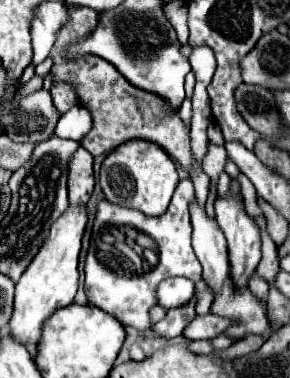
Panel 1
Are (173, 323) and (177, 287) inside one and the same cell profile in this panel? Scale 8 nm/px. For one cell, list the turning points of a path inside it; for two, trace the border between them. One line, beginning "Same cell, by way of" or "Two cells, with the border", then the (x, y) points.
Two cells, with the border (168, 310), (184, 307), (185, 305), (190, 304), (190, 302), (194, 298), (196, 298)

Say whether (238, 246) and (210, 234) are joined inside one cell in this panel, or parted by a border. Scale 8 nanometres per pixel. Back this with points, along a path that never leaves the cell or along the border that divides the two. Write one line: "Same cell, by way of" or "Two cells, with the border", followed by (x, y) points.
Two cells, with the border (215, 219), (227, 240), (232, 280), (240, 288), (248, 288)

